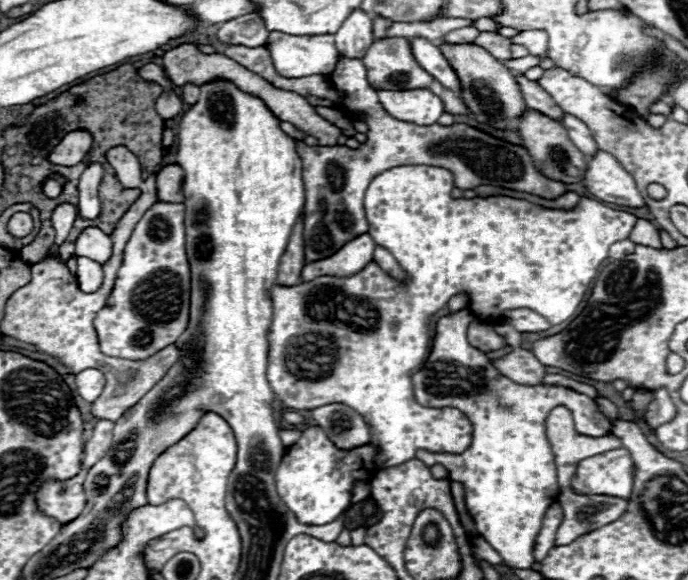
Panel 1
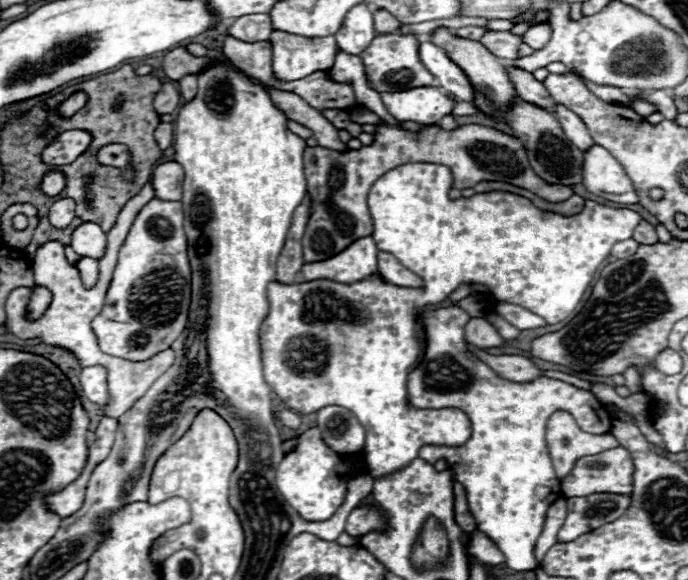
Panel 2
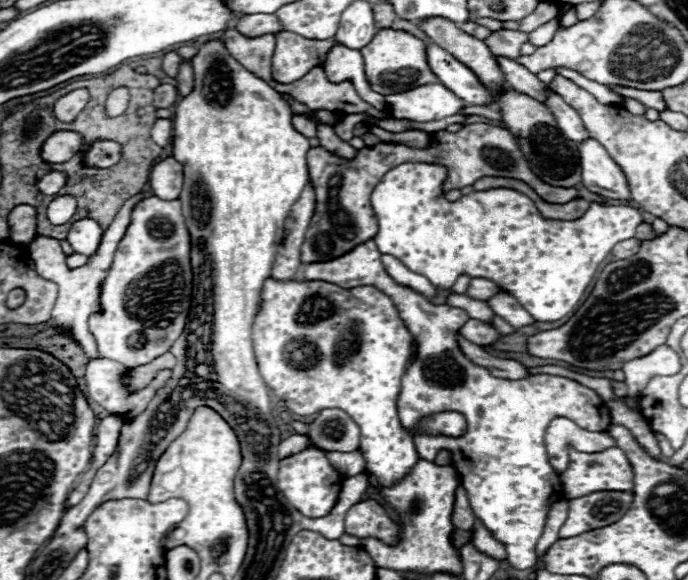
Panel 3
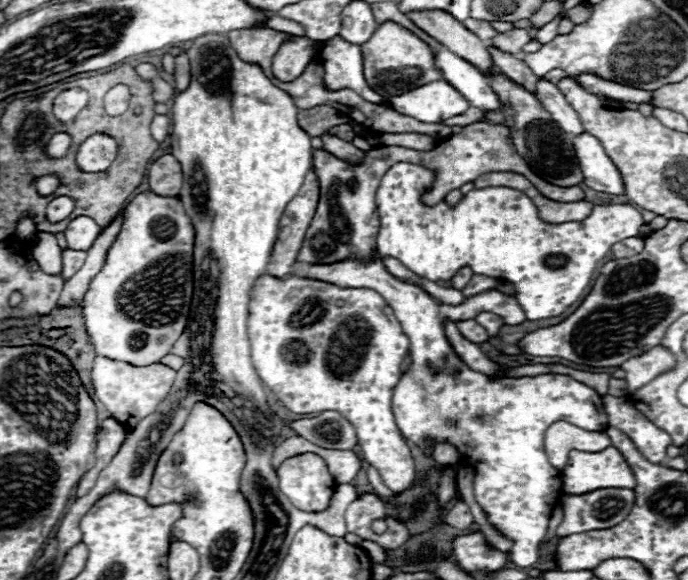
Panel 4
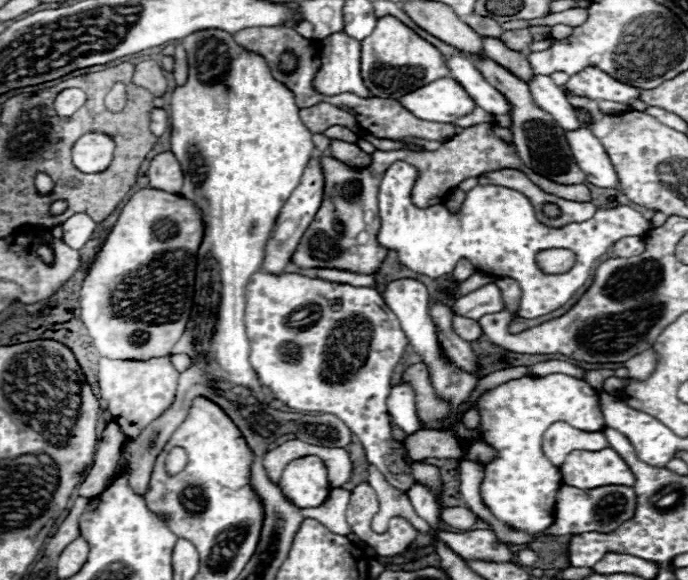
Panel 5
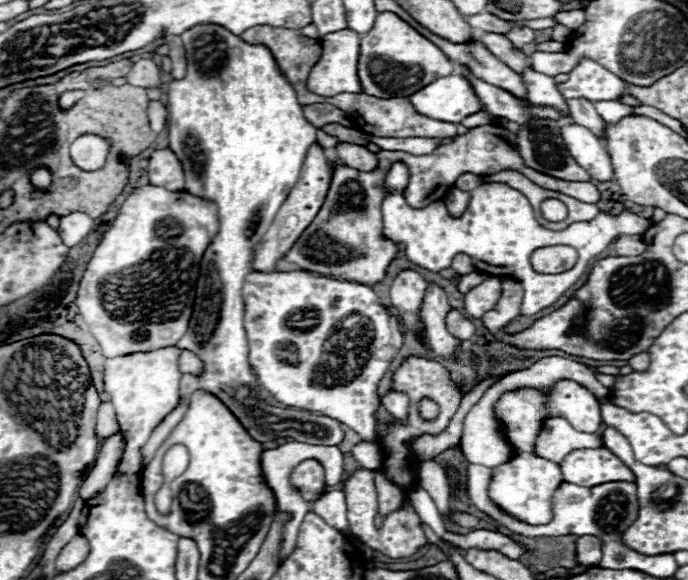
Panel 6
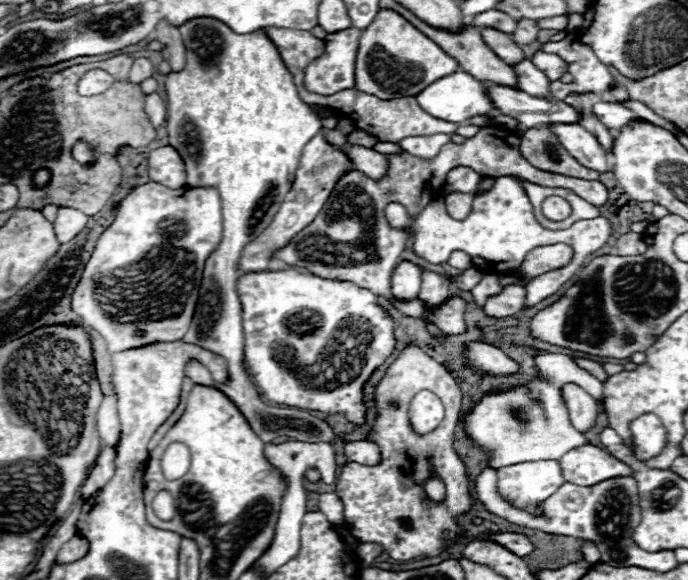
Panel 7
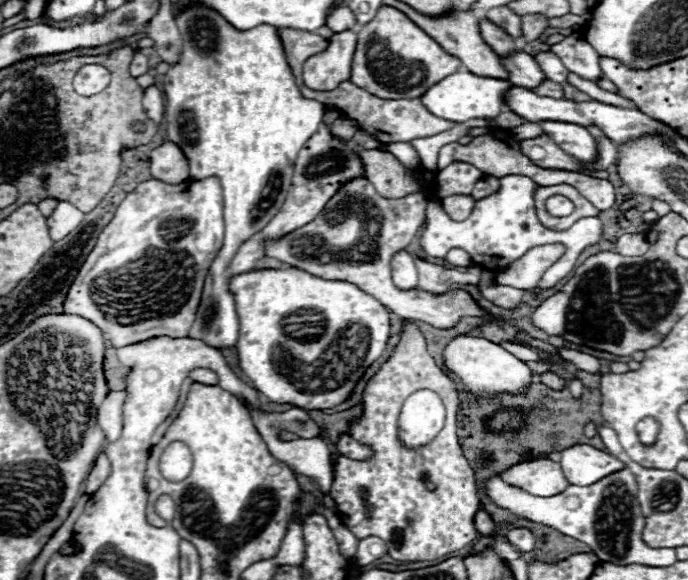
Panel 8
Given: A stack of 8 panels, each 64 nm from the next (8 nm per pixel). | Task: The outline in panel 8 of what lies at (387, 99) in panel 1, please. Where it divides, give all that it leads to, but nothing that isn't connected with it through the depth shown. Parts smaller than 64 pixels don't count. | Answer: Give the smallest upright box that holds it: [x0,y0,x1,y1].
[420,68,514,122]

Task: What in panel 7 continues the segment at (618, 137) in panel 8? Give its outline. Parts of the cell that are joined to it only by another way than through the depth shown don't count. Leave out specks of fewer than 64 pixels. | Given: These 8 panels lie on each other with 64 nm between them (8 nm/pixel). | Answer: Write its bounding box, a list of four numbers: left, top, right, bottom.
[490,86,642,134]

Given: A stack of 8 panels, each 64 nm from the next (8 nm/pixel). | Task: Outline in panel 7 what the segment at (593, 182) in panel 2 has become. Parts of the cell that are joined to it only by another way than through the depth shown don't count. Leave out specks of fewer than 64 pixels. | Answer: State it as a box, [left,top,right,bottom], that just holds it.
[552,124,608,172]

